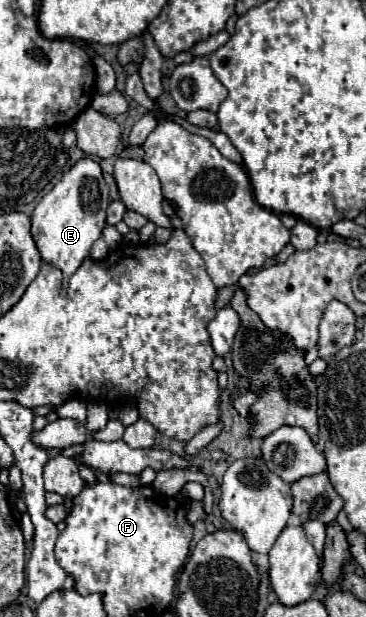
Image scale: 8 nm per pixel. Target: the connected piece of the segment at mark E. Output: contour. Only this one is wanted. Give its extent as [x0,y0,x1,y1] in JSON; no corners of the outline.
[32,156,108,294]

